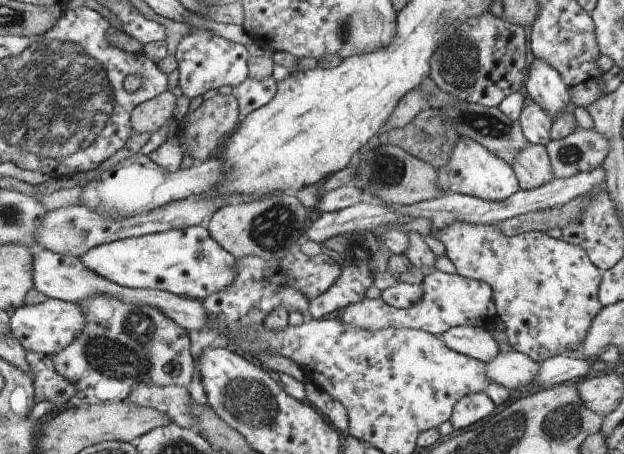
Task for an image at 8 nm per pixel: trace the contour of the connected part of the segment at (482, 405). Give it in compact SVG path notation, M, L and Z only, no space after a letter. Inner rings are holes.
M471 393L464 396L454 407L454 413L449 422L455 430L462 430L462 428L468 428L474 422L490 416L496 407L486 393Z

